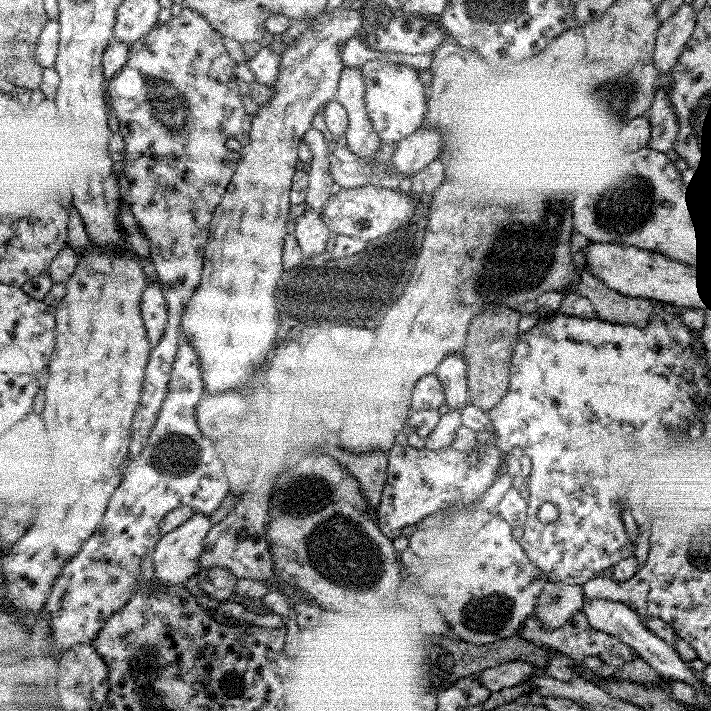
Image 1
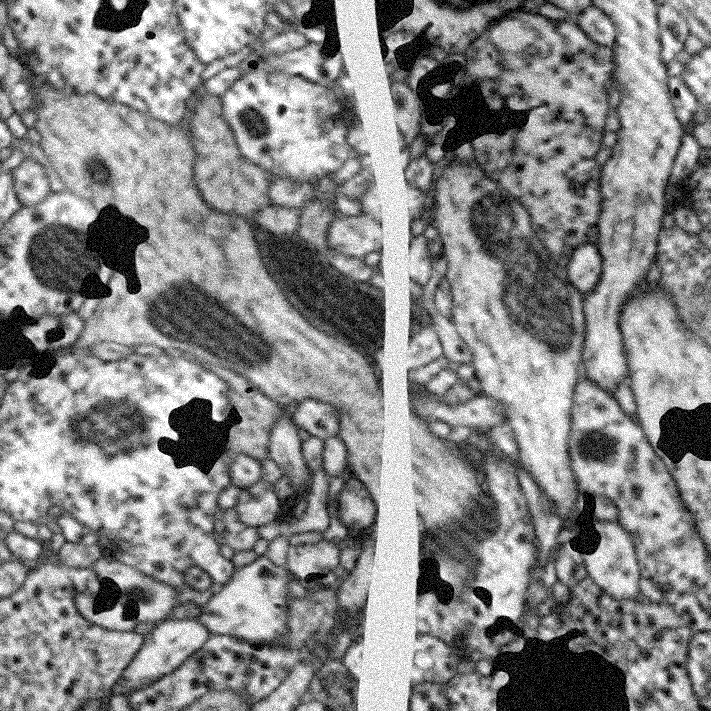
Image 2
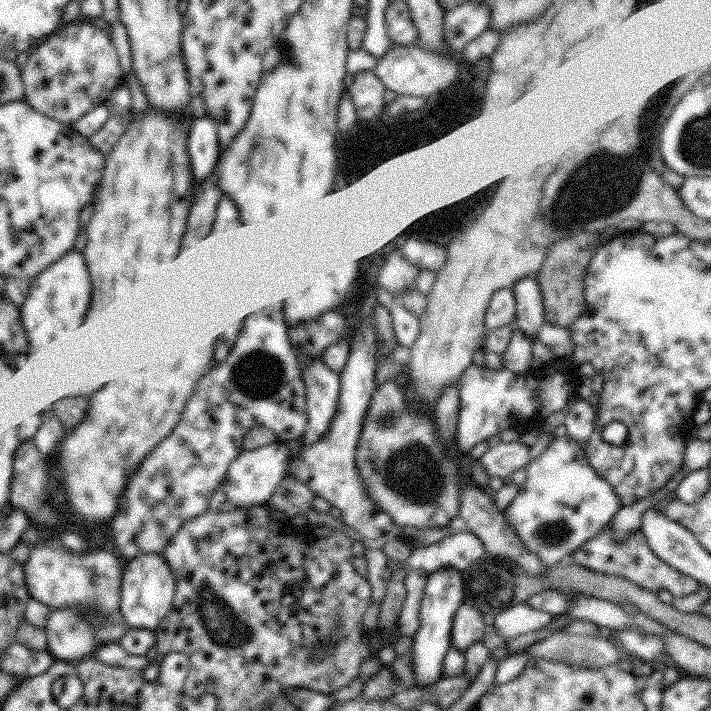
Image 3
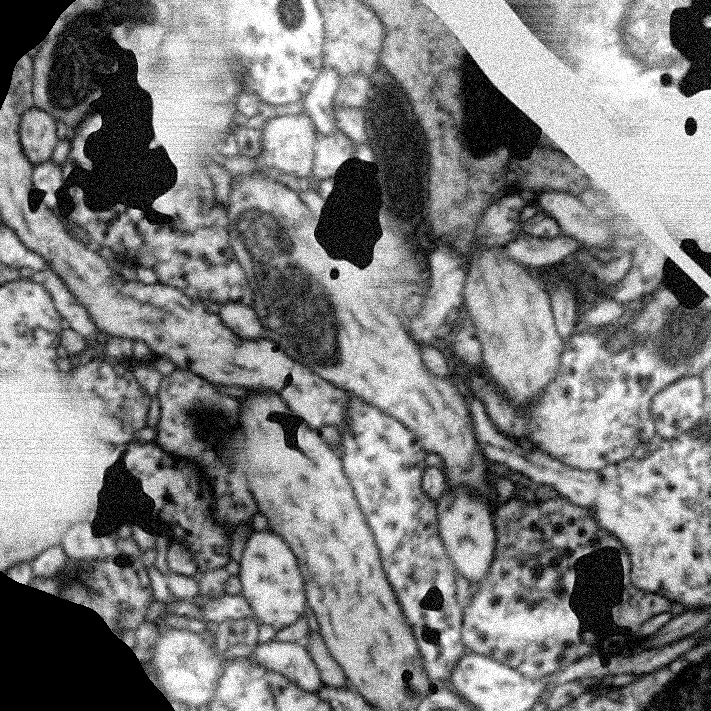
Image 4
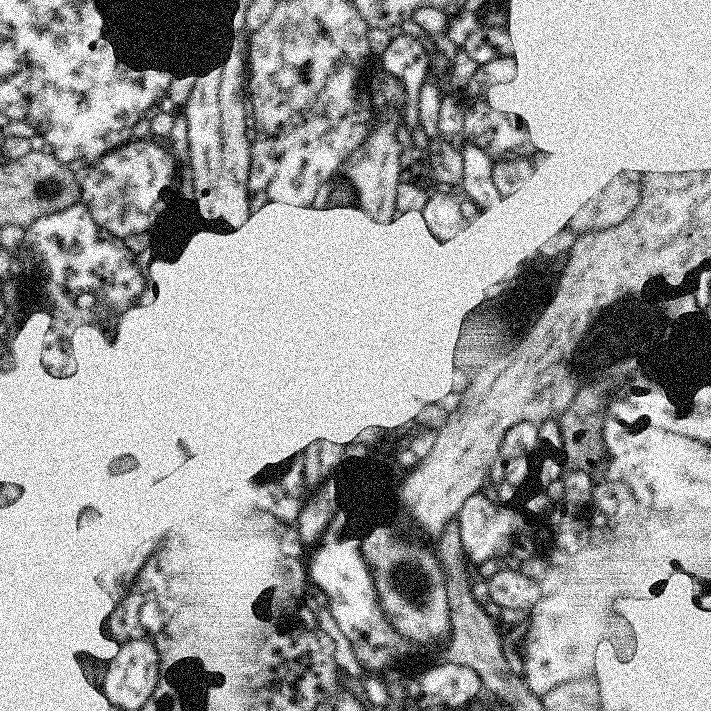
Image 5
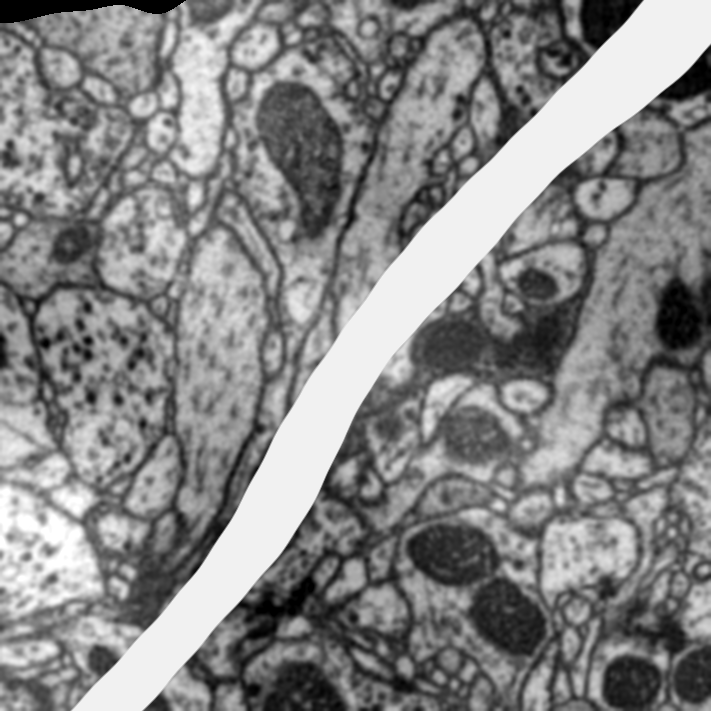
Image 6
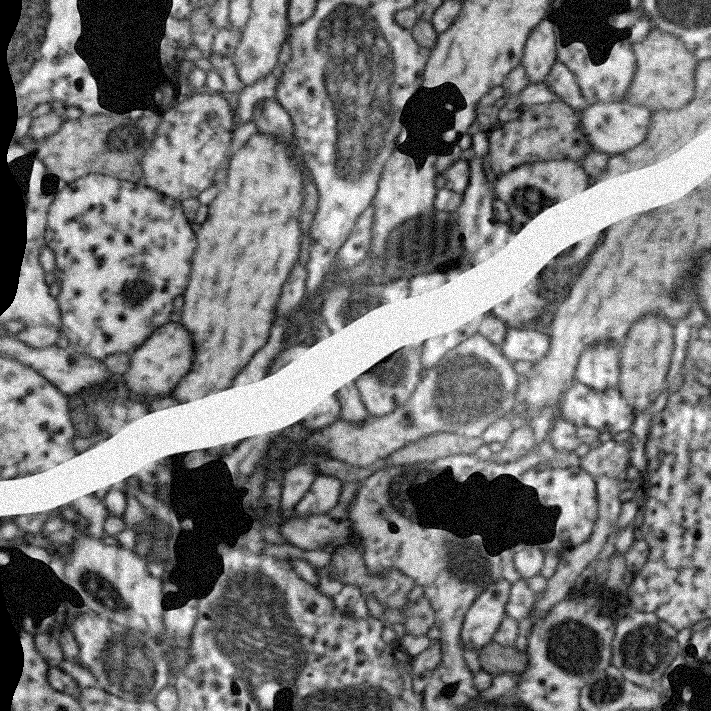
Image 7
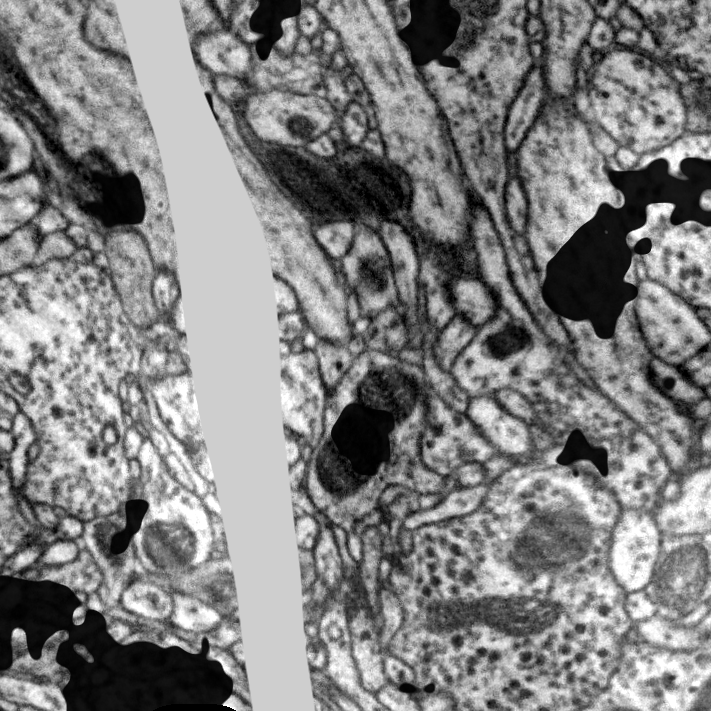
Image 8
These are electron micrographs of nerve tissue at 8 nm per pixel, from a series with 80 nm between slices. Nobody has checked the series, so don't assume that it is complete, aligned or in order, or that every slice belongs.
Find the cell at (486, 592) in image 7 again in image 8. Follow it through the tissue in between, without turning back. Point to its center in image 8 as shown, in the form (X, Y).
(327, 564)

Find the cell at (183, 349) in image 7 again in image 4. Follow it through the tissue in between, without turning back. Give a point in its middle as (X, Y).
(274, 584)

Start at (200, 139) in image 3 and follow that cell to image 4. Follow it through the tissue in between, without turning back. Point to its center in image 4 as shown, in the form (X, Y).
(244, 319)

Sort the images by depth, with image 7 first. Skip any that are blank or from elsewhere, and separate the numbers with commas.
7, 6, 8, 1, 3, 5, 2, 4

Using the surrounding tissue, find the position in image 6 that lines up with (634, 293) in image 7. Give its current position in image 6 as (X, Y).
(634, 328)

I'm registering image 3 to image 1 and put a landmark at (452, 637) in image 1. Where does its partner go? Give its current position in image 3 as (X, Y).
(515, 556)

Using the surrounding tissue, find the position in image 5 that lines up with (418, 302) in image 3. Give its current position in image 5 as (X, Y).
(439, 421)

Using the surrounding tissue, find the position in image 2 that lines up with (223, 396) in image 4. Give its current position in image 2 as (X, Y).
(658, 288)

